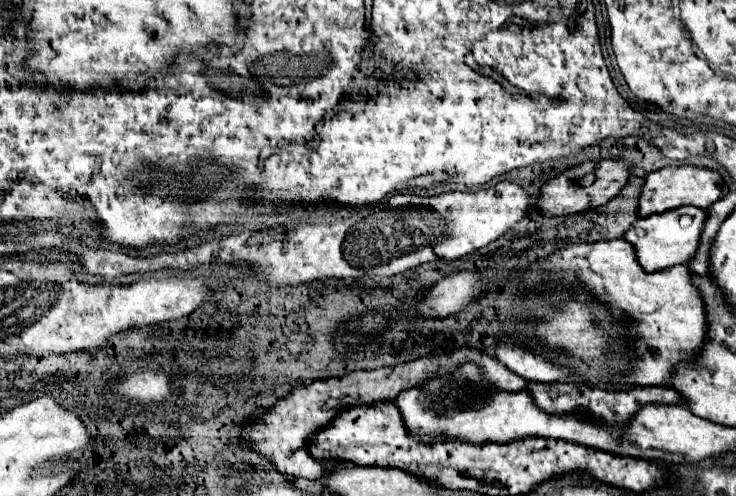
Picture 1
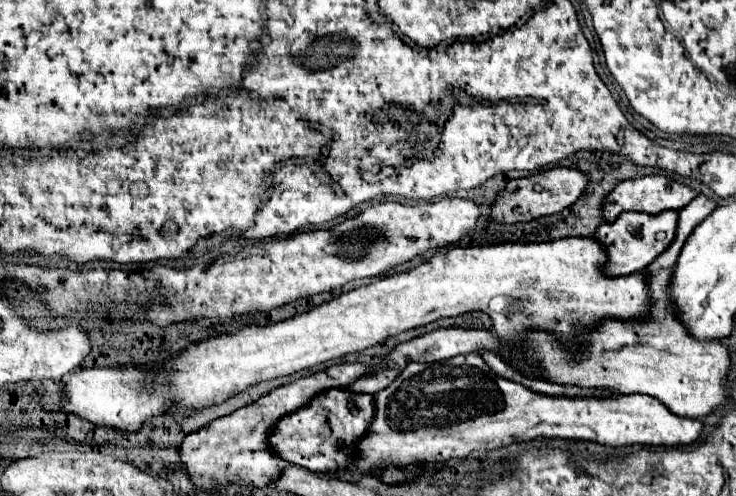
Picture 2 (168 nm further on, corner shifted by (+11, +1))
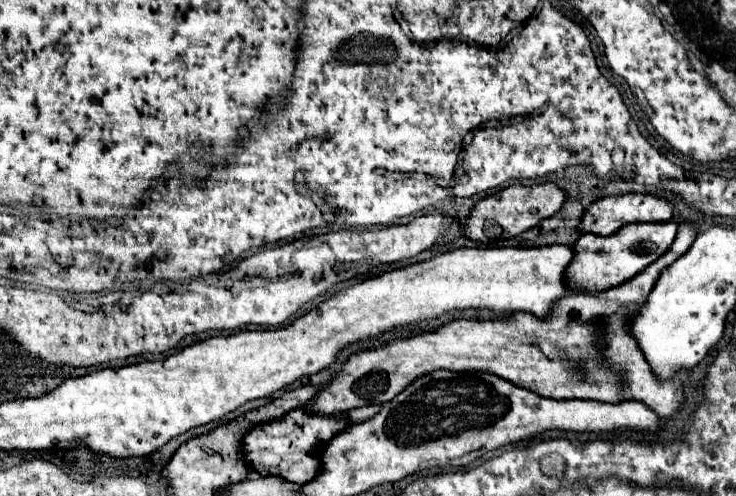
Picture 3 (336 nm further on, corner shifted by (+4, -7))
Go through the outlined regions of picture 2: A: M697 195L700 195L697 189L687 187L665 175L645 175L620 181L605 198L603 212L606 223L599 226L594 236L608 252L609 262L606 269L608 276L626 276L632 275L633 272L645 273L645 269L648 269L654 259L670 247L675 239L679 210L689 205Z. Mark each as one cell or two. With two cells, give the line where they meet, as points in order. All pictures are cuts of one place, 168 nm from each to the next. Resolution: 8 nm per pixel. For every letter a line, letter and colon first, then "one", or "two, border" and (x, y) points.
A: two, border (678, 212), (673, 209), (662, 210), (657, 214), (624, 211), (615, 220), (606, 222)

